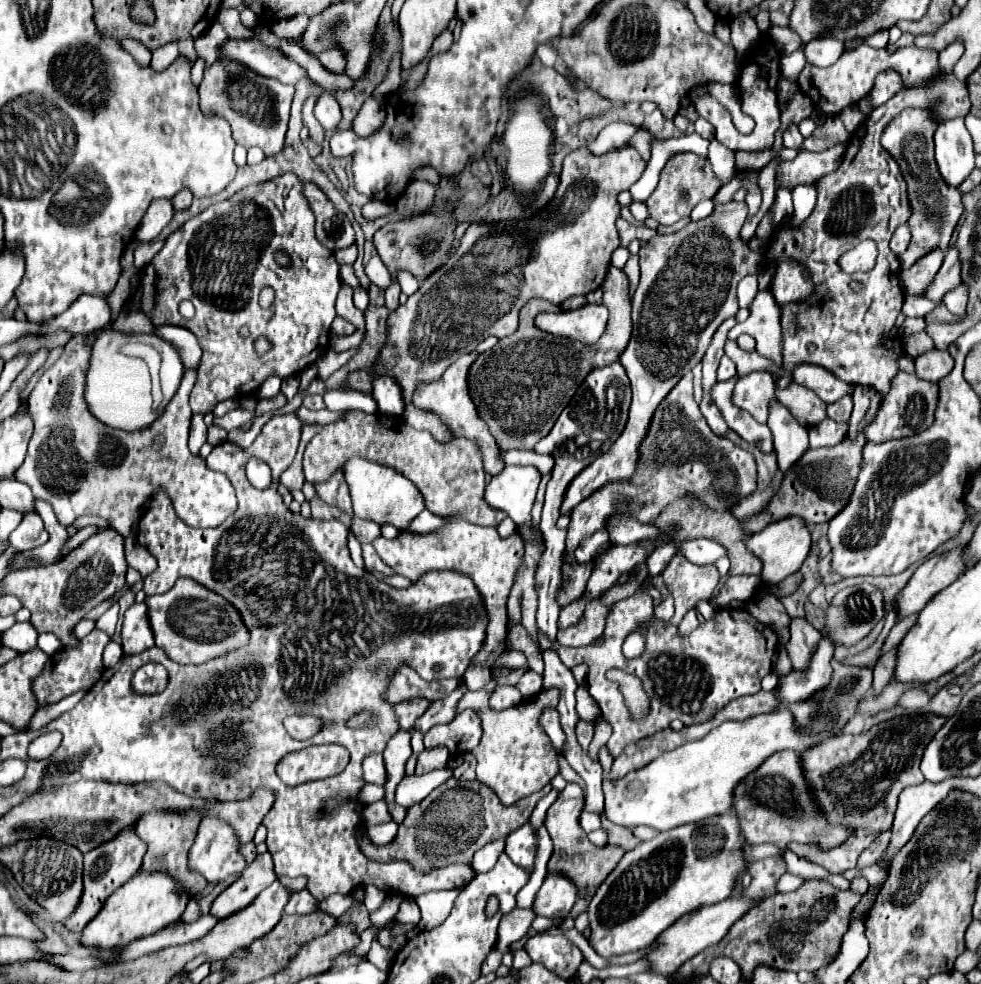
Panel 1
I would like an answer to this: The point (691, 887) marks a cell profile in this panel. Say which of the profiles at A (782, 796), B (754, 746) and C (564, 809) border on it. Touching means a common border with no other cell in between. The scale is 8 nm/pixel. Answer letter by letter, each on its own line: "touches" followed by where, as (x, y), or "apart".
A: touches (738, 824)
B: touches (696, 821)
C: touches (608, 874)

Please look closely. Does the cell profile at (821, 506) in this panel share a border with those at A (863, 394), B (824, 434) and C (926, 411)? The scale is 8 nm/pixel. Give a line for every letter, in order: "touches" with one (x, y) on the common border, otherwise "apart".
A: touches (855, 438)
B: touches (828, 446)
C: touches (864, 435)

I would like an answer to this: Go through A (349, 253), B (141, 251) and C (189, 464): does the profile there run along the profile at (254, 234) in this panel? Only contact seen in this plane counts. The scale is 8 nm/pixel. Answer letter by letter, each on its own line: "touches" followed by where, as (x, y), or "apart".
A: touches (335, 259)
B: touches (154, 255)
C: touches (191, 391)

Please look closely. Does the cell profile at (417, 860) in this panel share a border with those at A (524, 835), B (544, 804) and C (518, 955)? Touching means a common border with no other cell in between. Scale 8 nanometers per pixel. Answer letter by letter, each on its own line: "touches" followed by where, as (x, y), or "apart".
A: touches (515, 829)
B: touches (536, 804)
C: apart

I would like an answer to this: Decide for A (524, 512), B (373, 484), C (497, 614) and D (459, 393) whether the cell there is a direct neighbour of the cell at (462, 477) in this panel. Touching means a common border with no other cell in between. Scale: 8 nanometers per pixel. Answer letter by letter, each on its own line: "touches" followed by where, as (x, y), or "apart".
A: touches (488, 503)
B: touches (392, 469)
C: touches (474, 523)
D: touches (476, 447)

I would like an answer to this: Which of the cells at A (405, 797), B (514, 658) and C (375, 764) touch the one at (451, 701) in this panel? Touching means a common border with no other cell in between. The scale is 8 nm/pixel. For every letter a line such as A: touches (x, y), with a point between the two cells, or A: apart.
A: apart
B: apart
C: apart

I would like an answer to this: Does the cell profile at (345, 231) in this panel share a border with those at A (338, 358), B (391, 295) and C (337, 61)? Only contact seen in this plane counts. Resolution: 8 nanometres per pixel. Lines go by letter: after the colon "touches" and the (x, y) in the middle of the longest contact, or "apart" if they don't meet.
A: apart
B: apart
C: apart

